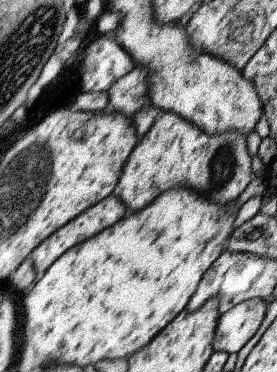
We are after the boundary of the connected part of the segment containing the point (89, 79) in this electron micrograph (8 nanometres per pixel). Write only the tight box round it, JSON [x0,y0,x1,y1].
[80,34,135,93]

